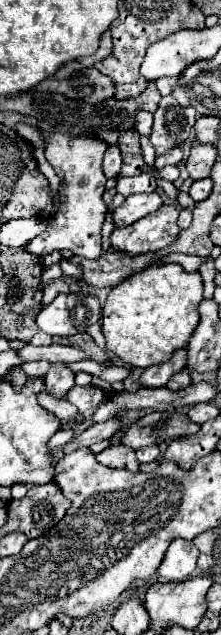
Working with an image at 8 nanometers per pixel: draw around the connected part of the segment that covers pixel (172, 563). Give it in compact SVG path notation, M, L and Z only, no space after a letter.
M175 539L167 553L165 559L161 561L157 573L165 579L165 581L185 581L191 577L191 573L195 571L195 563L197 563L199 551L193 545L193 541L187 539Z

